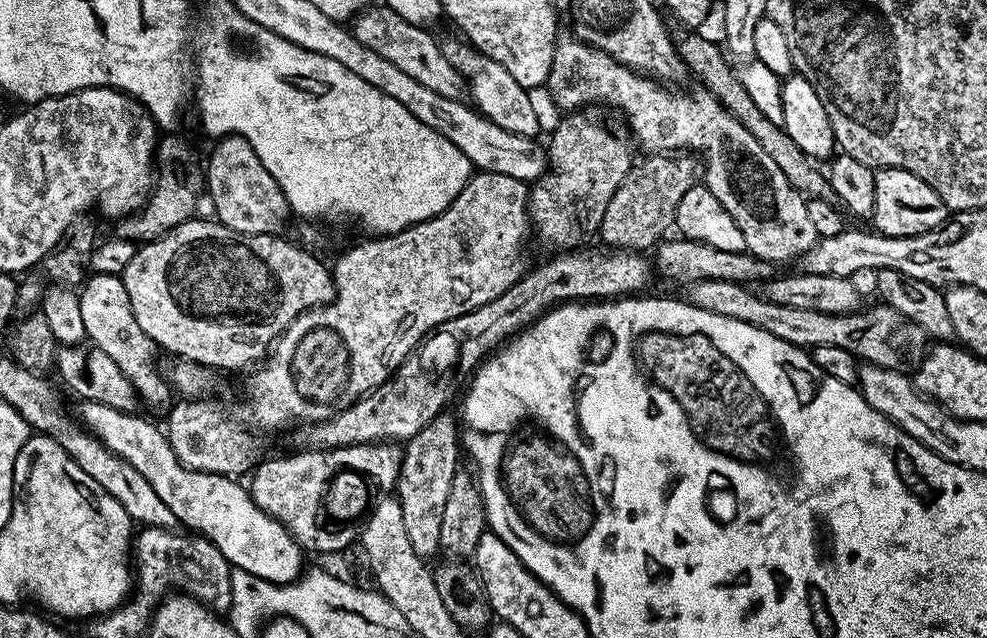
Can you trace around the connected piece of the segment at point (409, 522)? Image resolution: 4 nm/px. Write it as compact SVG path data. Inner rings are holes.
M445 410L433 418L429 424L422 426L418 434L414 434L402 448L400 458L400 479L394 489L402 506L402 522L406 522L406 535L410 538L410 546L414 546L414 554L429 558L441 551L440 535L442 534L442 514L445 513L446 498L449 497L451 482L462 460L462 440L458 435L458 420L451 416L451 411Z

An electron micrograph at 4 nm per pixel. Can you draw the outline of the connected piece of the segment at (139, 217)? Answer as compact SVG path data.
M172 134L159 137L154 157L154 183L148 199L144 201L144 207L139 209L138 214L117 219L110 231L113 237L137 242L157 240L174 226L197 215L196 203L200 200L200 192L202 196L206 188L206 172L202 160L200 164L186 137L168 135Z

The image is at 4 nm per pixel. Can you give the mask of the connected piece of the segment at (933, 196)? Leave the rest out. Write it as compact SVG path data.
M882 168L876 172L876 185L874 186L874 214L870 220L875 231L881 232L884 236L917 236L926 234L941 227L949 219L950 209L944 205L942 198L922 178L910 174L906 170L897 168Z

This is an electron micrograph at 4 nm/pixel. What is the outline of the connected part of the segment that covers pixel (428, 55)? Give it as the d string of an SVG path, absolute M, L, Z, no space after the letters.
M383 6L370 8L361 11L351 25L350 31L353 36L356 36L358 42L365 44L386 62L392 62L394 66L398 66L402 74L410 74L414 82L422 82L422 86L434 90L434 94L442 94L442 98L459 100L465 95L465 79L443 56L441 45L428 33L431 31L427 27L406 22L398 13L389 8Z

